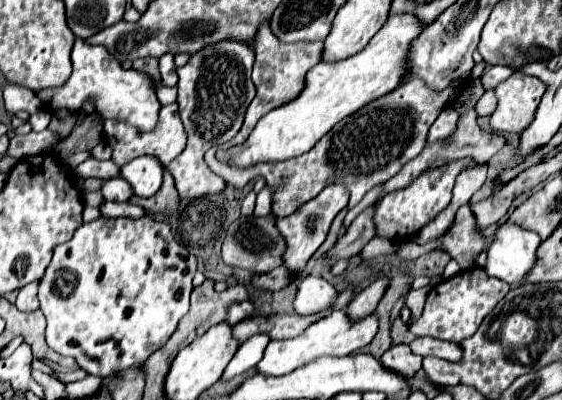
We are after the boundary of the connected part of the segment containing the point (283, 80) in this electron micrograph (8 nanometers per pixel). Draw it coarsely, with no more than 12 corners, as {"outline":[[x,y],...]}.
{"outline":[[267,22],[255,42],[257,96],[243,128],[225,146],[245,142],[269,110],[291,102],[323,40],[277,42]]}

